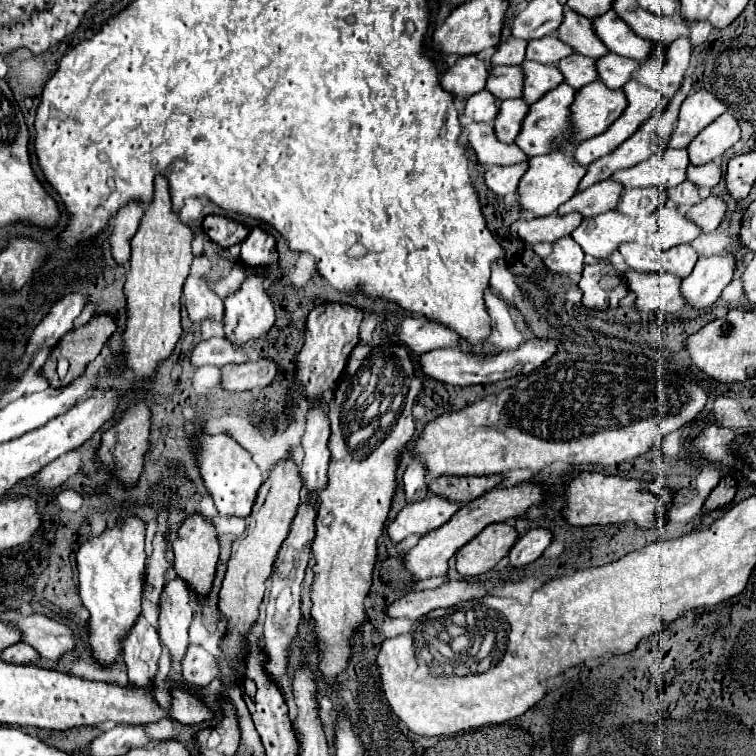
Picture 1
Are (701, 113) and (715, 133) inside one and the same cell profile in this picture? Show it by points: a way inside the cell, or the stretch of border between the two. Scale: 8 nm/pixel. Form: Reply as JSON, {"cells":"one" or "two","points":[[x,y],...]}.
{"cells":"two","points":[[687,148],[691,141],[706,126],[709,126],[718,116],[727,111]]}

